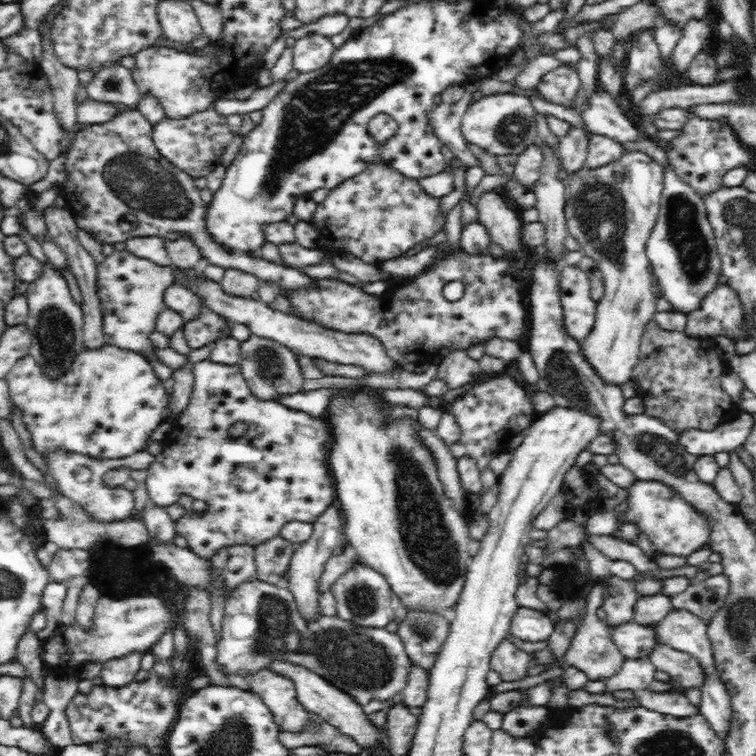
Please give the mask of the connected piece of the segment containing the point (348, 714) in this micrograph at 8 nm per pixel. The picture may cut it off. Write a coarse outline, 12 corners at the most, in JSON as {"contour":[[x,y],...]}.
{"contour":[[276,660],[297,698],[353,738],[360,748],[388,750],[360,703],[301,664]]}

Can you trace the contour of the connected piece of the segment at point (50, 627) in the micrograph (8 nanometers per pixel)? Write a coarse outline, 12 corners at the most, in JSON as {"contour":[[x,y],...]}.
{"contour":[[50,582],[42,593],[46,627],[36,633],[46,641],[61,626],[68,588]]}

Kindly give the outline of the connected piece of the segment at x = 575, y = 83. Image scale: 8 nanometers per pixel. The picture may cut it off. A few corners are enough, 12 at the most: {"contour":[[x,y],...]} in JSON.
{"contour":[[568,66],[542,76],[537,90],[553,104],[574,109],[580,88]]}

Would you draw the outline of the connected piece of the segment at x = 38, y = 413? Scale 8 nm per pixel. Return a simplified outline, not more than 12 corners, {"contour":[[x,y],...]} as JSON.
{"contour":[[83,348],[9,395],[32,446],[98,460],[146,450],[169,397],[144,356]]}

